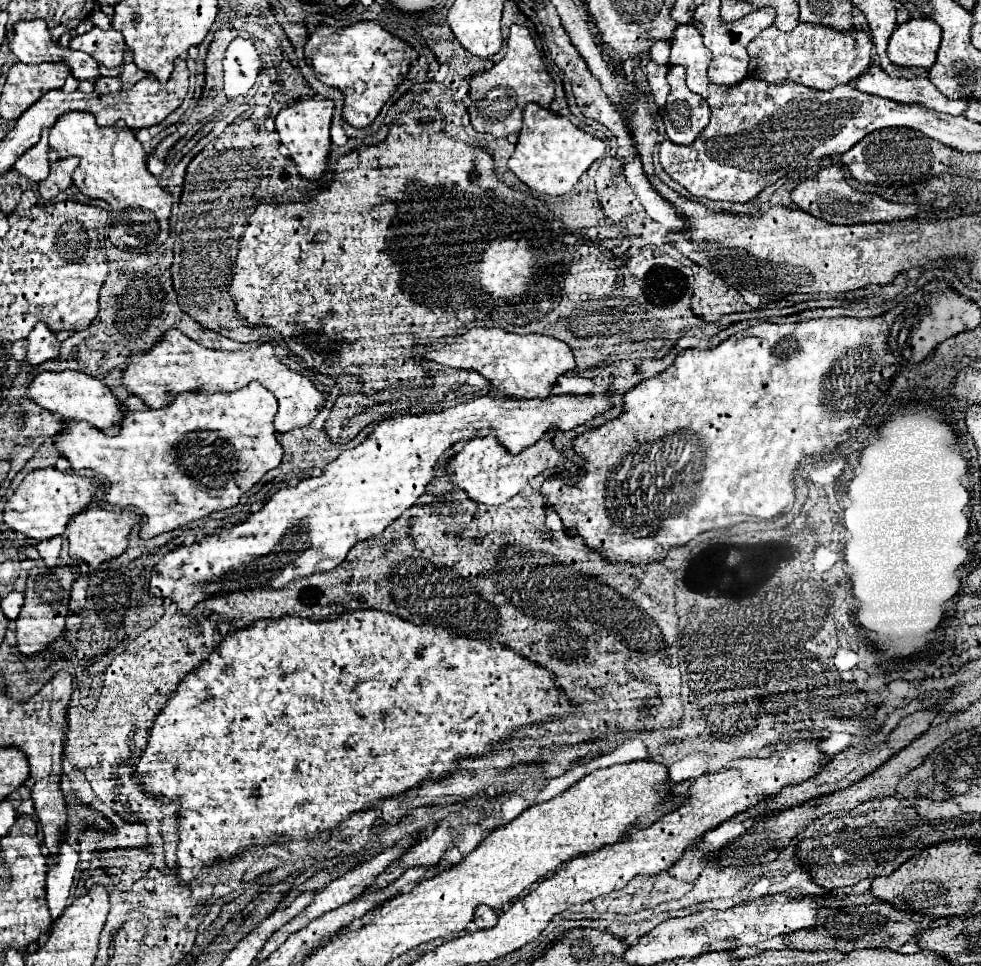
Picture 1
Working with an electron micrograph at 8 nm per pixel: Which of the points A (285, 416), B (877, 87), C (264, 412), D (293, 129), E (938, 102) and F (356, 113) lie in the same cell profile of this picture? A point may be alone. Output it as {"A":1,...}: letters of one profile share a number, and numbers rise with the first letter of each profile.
{"A":1,"B":2,"C":3,"D":4,"E":2,"F":5}

